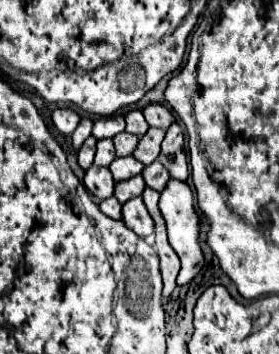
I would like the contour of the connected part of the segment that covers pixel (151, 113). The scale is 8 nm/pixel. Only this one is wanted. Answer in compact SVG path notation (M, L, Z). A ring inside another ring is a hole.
M149 105L143 109L143 115L149 123L149 127L159 127L159 129L169 129L169 125L175 123L175 115L163 107L163 105Z

